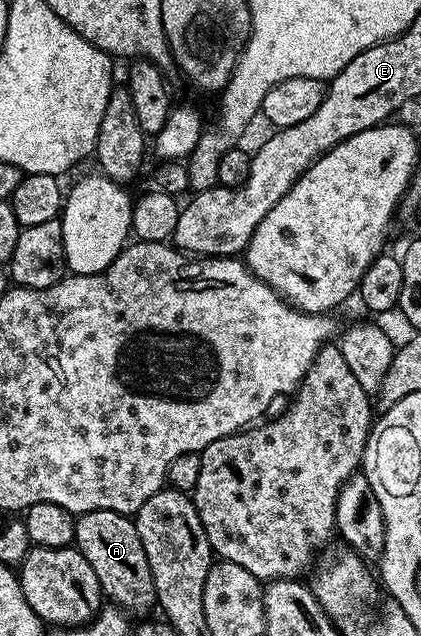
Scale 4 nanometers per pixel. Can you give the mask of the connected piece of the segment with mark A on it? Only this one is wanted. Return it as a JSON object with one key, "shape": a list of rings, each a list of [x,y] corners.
{"shape":[[[92,510],[83,512],[74,521],[73,547],[78,549],[84,558],[88,558],[88,566],[92,566],[96,578],[102,587],[102,595],[111,605],[117,606],[127,613],[146,612],[155,607],[154,583],[152,570],[148,567],[148,554],[144,554],[144,546],[140,543],[140,534],[136,530],[133,519],[127,513],[116,510]]]}

